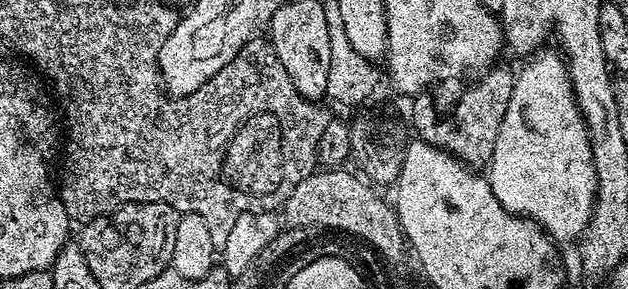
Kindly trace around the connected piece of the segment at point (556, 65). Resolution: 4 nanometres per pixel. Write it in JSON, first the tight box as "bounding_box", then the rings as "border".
{"bounding_box":[488,51,598,241],"border":[[[557,51],[539,53],[533,58],[527,59],[526,64],[515,75],[514,89],[512,90],[512,102],[508,102],[508,114],[504,114],[504,122],[500,122],[500,134],[496,134],[496,150],[488,165],[488,179],[492,194],[496,194],[496,198],[502,206],[514,213],[516,216],[525,216],[528,220],[535,220],[546,235],[555,241],[570,240],[581,237],[586,231],[588,222],[594,213],[594,201],[598,194],[598,179],[596,178],[596,166],[592,158],[592,146],[590,145],[590,135],[586,129],[586,123],[582,117],[582,111],[578,109],[578,103],[574,97],[574,87],[570,81],[570,71],[566,68],[566,61]]]}

